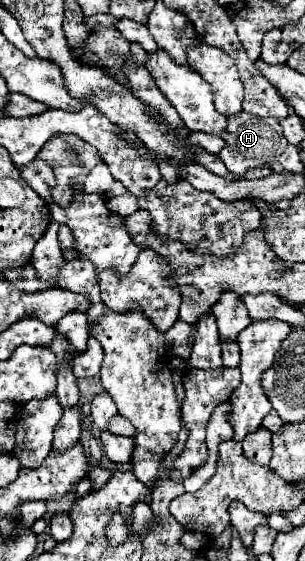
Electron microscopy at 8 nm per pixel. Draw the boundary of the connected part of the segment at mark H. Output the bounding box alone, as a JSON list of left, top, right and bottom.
[220,111,288,177]

